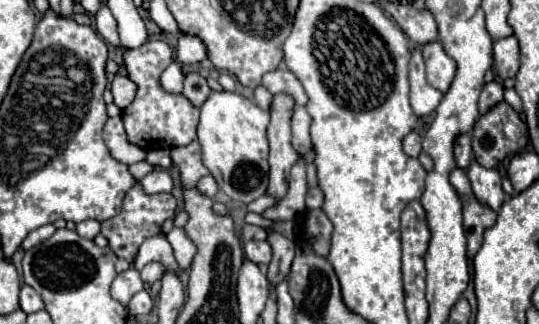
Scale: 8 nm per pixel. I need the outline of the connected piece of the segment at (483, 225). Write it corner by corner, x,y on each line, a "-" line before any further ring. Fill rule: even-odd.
454,169
450,175
450,183
456,187
460,199
462,199
462,215
464,215
464,233
468,239
468,257
474,257
476,251
482,245
482,235
492,223
496,223
496,211
482,205
468,183
468,177
462,169

